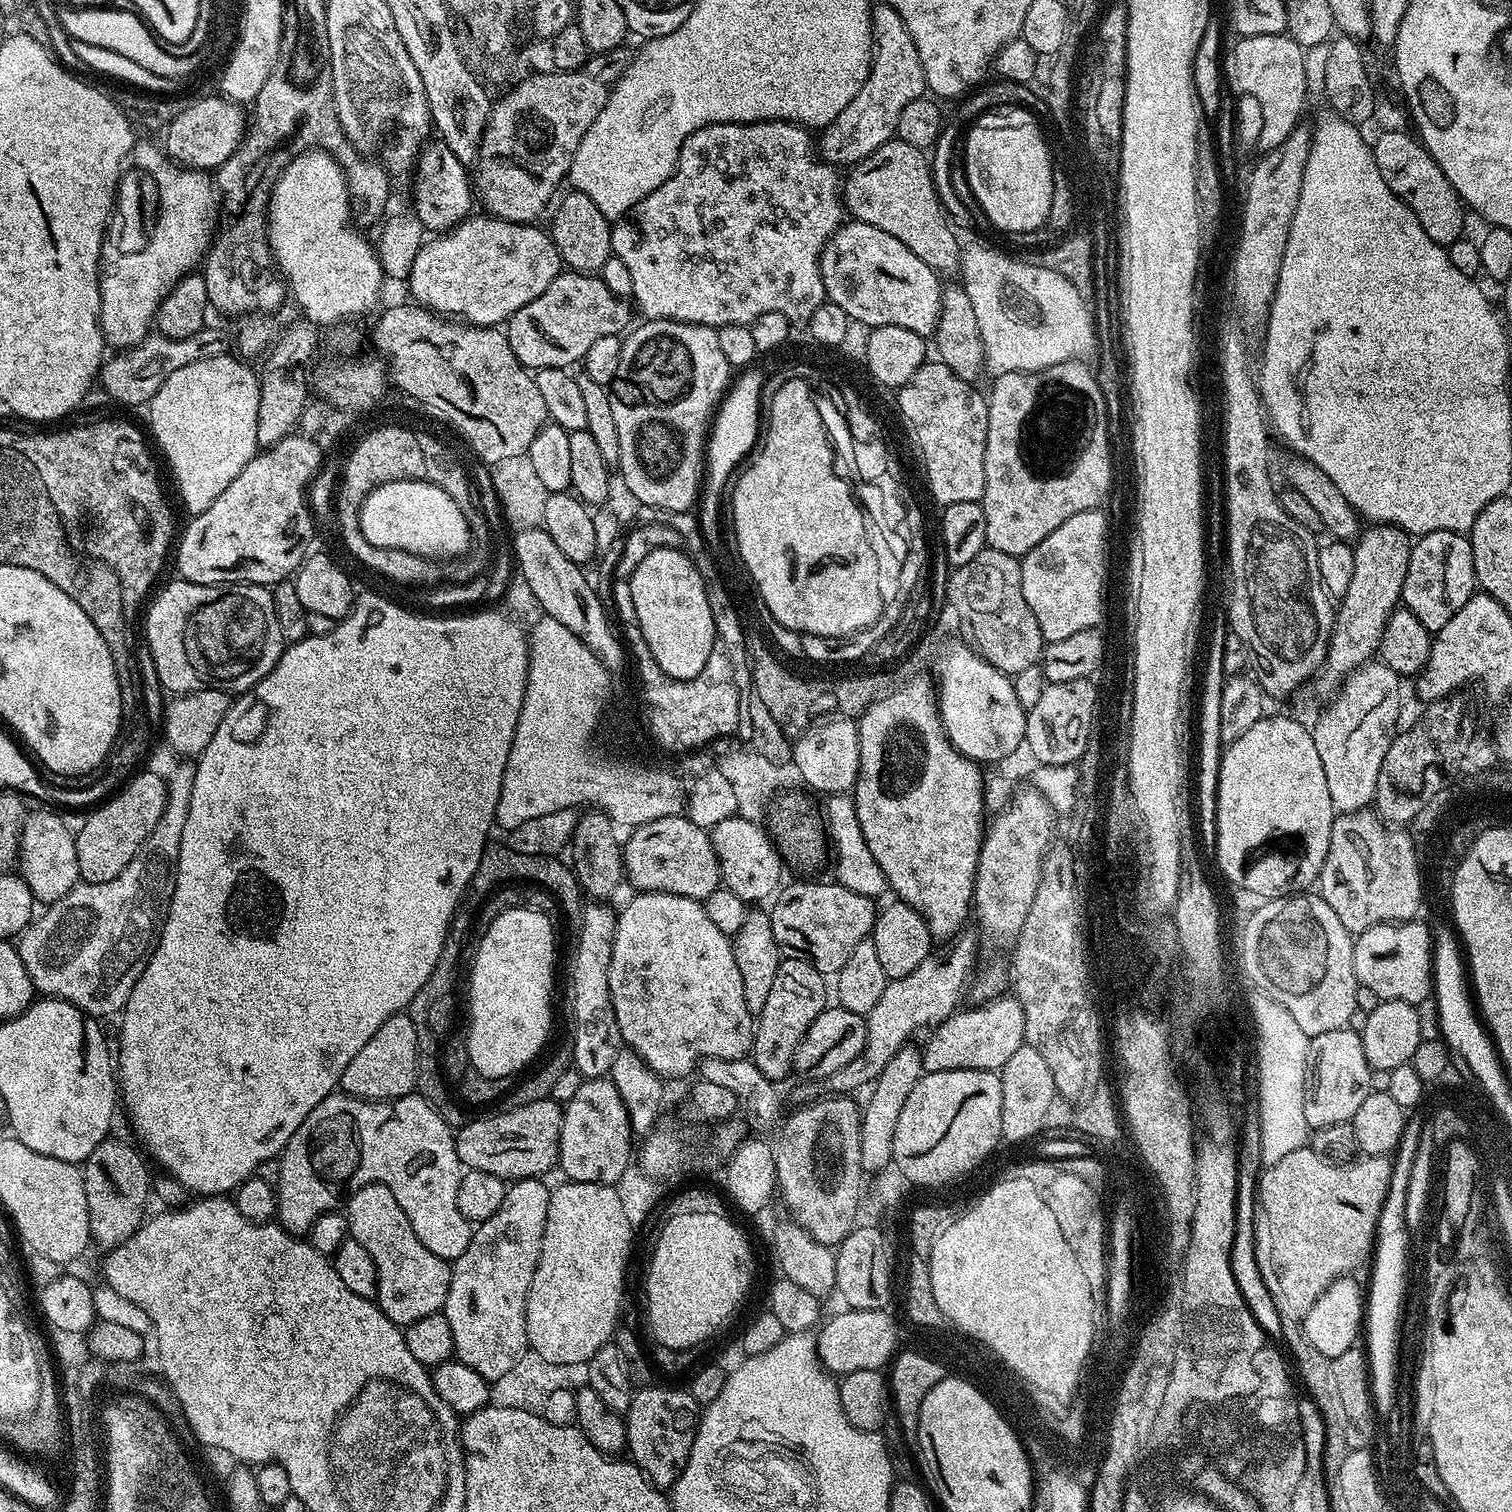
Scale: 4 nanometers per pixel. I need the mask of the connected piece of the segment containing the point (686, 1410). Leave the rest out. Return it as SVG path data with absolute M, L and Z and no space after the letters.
M644 1388L633 1391L626 1413L628 1425L627 1455L644 1472L644 1477L661 1490L670 1490L678 1482L690 1450L694 1446L696 1428L700 1425L701 1405L691 1391L680 1388Z

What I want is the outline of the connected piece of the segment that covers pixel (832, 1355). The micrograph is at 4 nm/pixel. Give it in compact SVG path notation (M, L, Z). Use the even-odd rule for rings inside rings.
M854 1308L843 1311L837 1316L830 1317L828 1321L825 1319L815 1333L816 1352L820 1356L821 1364L840 1378L854 1370L883 1369L897 1351L896 1328L898 1324L893 1313L883 1312L876 1308Z

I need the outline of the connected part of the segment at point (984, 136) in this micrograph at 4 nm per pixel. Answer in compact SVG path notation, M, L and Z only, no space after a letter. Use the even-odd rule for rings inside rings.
M992 110L976 117L962 142L964 168L970 190L989 225L1004 232L1032 232L1044 228L1050 214L1051 168L1037 135L1037 117L1028 110Z

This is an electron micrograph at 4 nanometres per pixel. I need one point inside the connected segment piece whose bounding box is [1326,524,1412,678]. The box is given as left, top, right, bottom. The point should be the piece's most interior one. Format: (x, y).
(1381, 553)

